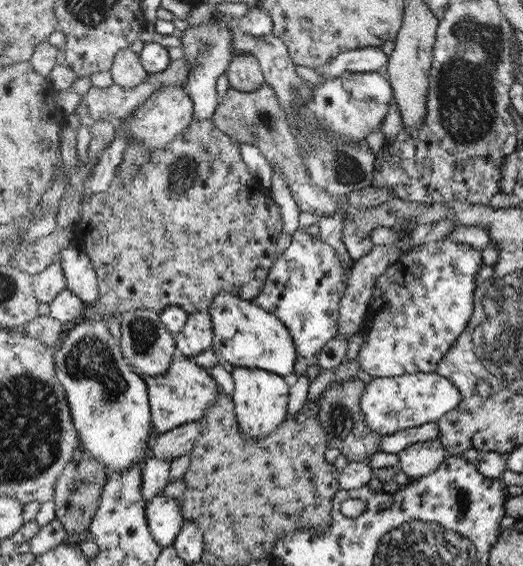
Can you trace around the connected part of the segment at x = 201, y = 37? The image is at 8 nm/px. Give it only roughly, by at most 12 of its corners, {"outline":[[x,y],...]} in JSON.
{"outline":[[217,16],[182,36],[193,64],[187,89],[196,119],[215,115],[216,83],[233,59],[232,33]]}

